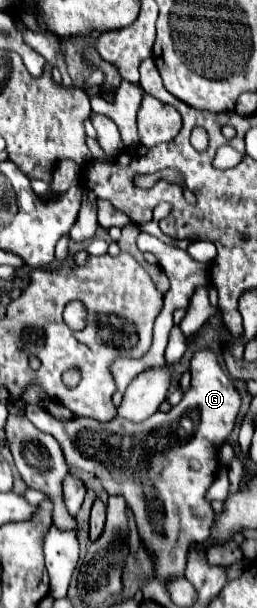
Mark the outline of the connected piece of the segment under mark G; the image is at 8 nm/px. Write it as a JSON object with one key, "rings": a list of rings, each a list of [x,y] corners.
{"rings":[[[205,349],[191,359],[191,387],[185,391],[181,403],[175,405],[169,413],[157,411],[141,423],[121,417],[107,423],[91,417],[73,417],[69,421],[61,421],[53,419],[53,415],[49,415],[49,411],[39,405],[27,405],[25,415],[37,429],[57,439],[69,469],[93,473],[109,495],[123,495],[127,499],[137,521],[139,539],[145,543],[147,549],[155,553],[157,573],[163,583],[167,583],[171,575],[183,575],[187,565],[189,543],[193,539],[209,539],[209,527],[213,525],[213,509],[211,503],[205,499],[205,493],[217,477],[217,453],[227,435],[233,431],[239,405],[241,397],[233,387],[231,377],[217,363],[215,353]]]}

